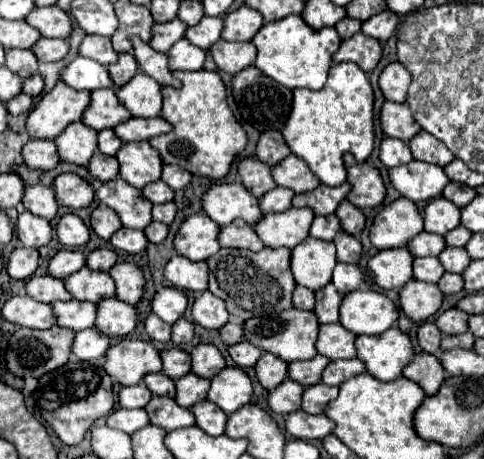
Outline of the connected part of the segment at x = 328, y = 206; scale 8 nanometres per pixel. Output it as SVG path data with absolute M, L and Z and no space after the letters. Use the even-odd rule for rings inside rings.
M344 182L342 186L324 186L320 184L318 188L310 190L310 192L302 192L302 194L296 194L294 200L292 200L292 206L296 208L302 208L302 206L308 206L312 208L316 214L334 214L338 204L348 196L350 192L350 184Z

